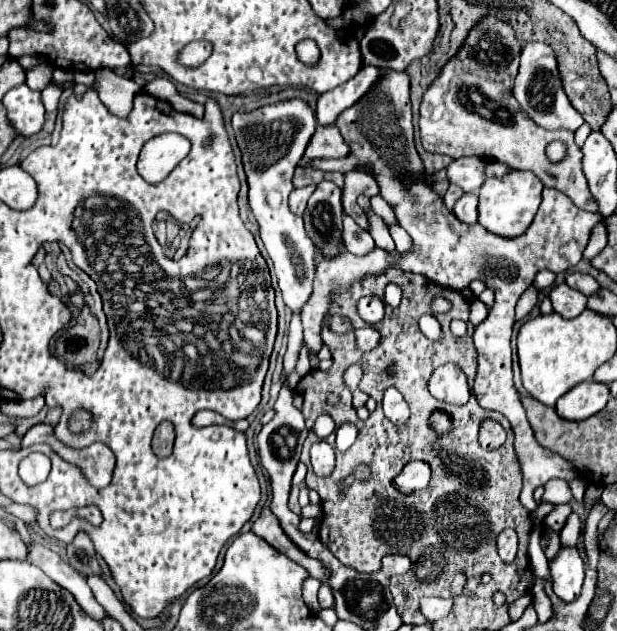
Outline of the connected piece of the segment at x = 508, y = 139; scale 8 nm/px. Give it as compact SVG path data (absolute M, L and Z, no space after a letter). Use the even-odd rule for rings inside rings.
M484 16L478 20L470 28L460 50L442 66L436 80L424 92L418 122L422 146L432 154L444 154L450 158L474 154L484 160L502 162L514 170L530 170L544 182L544 186L564 192L580 210L598 212L582 172L582 150L574 142L574 132L540 128L520 110L520 104L512 94L520 52L522 44L508 20L496 16ZM554 140L568 144L568 156L558 164L550 164L546 158L546 146Z

